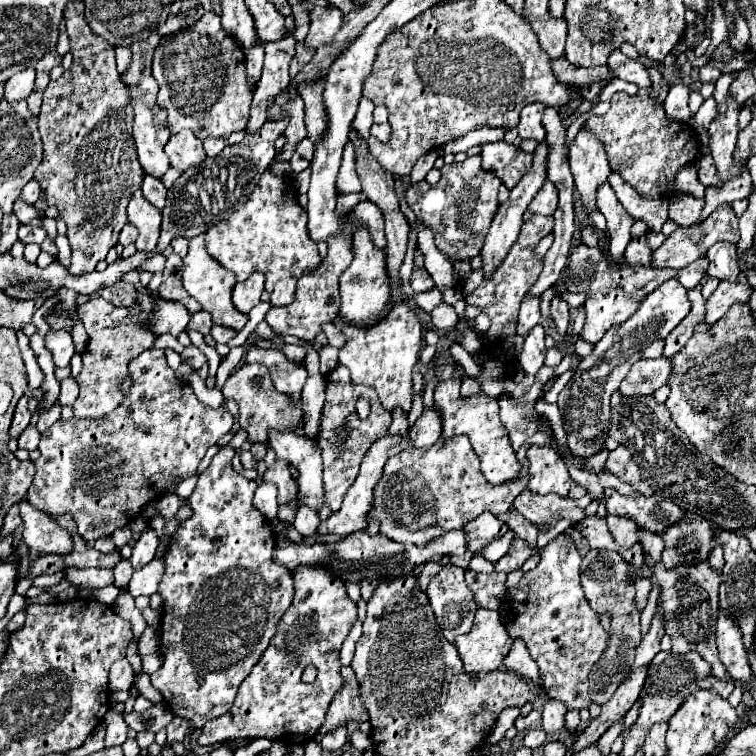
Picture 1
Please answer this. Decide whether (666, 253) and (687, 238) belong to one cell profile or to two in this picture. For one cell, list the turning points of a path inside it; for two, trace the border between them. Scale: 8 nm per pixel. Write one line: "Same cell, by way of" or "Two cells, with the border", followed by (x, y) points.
Same cell, by way of (678, 247)

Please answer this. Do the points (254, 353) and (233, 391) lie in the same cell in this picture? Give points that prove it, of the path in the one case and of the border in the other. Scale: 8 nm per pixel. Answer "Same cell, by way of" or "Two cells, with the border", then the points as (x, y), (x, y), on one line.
Two cells, with the border (243, 362), (250, 363), (251, 365), (264, 364), (269, 369), (275, 388), (279, 392), (287, 393), (287, 396), (291, 396), (293, 400), (301, 398)

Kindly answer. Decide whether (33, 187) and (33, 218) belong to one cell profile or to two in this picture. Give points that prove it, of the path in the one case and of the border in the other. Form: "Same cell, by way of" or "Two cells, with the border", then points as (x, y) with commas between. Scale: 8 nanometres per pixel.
Two cells, with the border (19, 198), (22, 201), (25, 201), (28, 205), (35, 206)

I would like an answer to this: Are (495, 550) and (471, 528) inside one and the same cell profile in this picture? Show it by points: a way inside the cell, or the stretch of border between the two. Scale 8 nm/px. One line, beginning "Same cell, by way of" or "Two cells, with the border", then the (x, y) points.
Two cells, with the border (477, 554), (477, 552), (480, 551), (480, 549), (485, 548), (485, 546), (494, 541), (494, 539), (499, 539), (500, 537), (503, 537), (509, 530)

